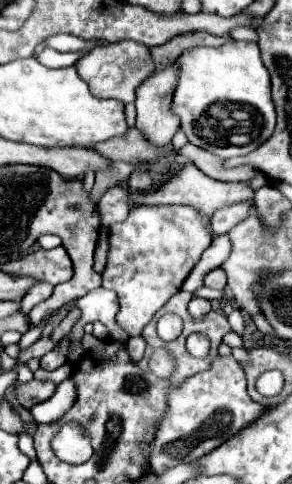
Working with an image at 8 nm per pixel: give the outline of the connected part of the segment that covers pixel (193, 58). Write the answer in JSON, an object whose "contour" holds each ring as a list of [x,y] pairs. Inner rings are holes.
{"contour":[[[230,39],[228,43],[220,47],[192,47],[192,49],[186,49],[178,57],[178,65],[180,65],[180,81],[174,93],[172,111],[180,117],[182,129],[190,143],[222,159],[230,159],[238,155],[248,155],[272,135],[274,125],[276,125],[276,113],[270,99],[270,75],[260,59],[260,49],[256,43]],[[218,101],[240,103],[240,105],[252,107],[252,117],[246,125],[252,125],[254,129],[244,131],[244,139],[240,139],[240,145],[224,145],[224,147],[212,145],[196,133],[196,121],[200,119],[200,115],[204,115],[208,107]]]}

